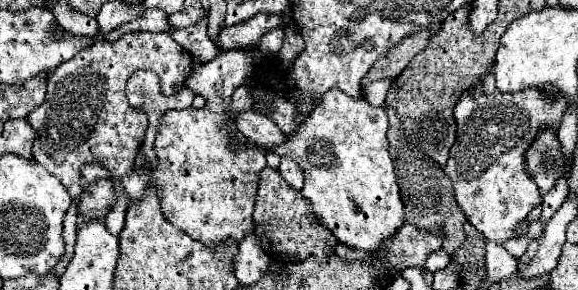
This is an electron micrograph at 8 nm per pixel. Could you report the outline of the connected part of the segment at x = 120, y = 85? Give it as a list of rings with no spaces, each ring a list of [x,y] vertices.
[[[140,31],[140,33],[124,33],[118,41],[112,41],[112,43],[96,41],[90,45],[90,49],[80,51],[78,57],[72,57],[70,61],[62,63],[58,69],[54,69],[54,73],[48,75],[46,99],[38,109],[34,109],[28,115],[30,125],[34,125],[34,129],[40,131],[40,133],[36,133],[32,157],[38,159],[40,165],[44,165],[54,177],[58,177],[62,181],[62,185],[68,189],[72,199],[74,199],[74,195],[78,195],[78,177],[80,177],[80,167],[84,163],[100,161],[102,165],[106,165],[112,171],[112,181],[116,183],[116,189],[118,189],[118,203],[106,215],[106,229],[110,229],[110,233],[116,237],[124,229],[124,211],[126,211],[126,201],[128,201],[128,197],[124,195],[124,191],[120,187],[120,177],[126,175],[134,167],[136,153],[142,145],[142,139],[144,139],[144,133],[148,127],[146,115],[140,113],[138,109],[134,109],[126,99],[126,93],[124,93],[126,81],[136,69],[152,69],[162,79],[162,93],[174,95],[184,85],[186,77],[192,73],[190,63],[192,63],[190,53],[186,49],[182,49],[168,33]]]

